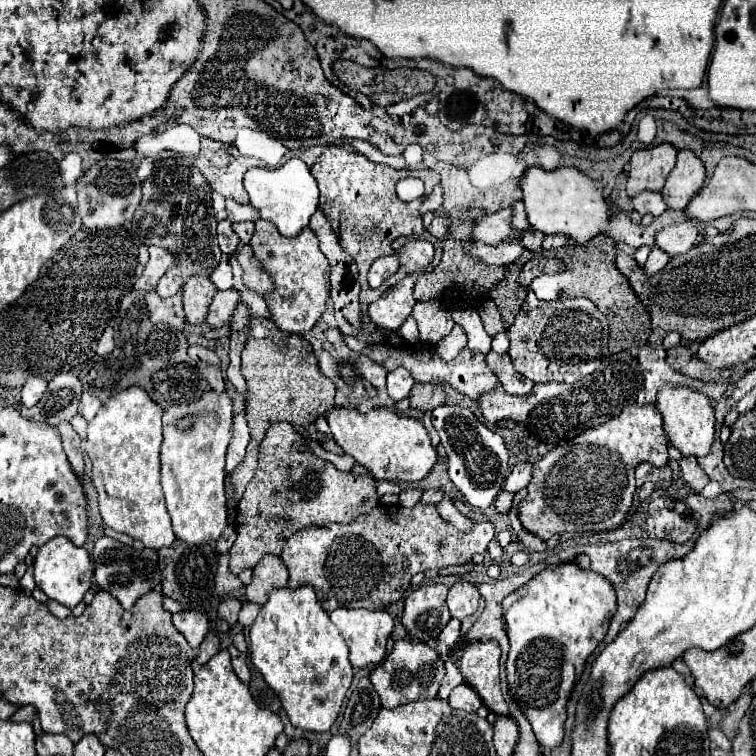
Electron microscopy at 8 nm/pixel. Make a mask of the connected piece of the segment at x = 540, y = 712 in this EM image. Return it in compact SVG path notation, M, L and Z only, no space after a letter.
M573 562L549 566L503 600L505 632L511 644L505 662L509 692L543 748L561 744L563 722L567 718L565 704L577 680L575 660L579 654L591 656L605 638L615 610L617 596L613 584Z

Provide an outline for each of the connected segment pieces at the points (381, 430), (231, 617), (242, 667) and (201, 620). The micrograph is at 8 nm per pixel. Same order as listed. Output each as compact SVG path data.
M331 408L325 418L335 442L343 448L343 452L353 456L357 464L365 466L375 480L419 482L437 462L437 452L431 446L423 424L415 418L397 416L387 408L373 408L367 414L361 414L355 408Z
M227 598L225 602L221 602L219 604L219 616L229 624L229 626L233 626L235 622L237 622L237 614L239 614L239 608L241 608L241 602L237 600L237 598Z
M235 646L229 648L229 654L231 654L231 662L233 662L233 670L235 674L239 676L241 682L249 684L249 668L247 668L247 654L245 652L239 652Z
M177 612L173 614L173 624L175 628L187 638L187 642L191 644L191 648L199 648L199 644L203 642L205 634L209 632L209 620L205 614L201 612Z

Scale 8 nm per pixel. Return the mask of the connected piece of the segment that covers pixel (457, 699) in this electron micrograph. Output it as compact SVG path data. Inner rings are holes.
M461 684L451 692L449 704L453 708L465 710L465 712L477 712L481 706L481 698L477 696L477 692L469 684Z

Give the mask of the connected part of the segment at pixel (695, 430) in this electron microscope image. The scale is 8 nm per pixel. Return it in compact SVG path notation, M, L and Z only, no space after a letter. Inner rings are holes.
M661 386L657 394L657 410L663 416L663 428L669 442L683 452L683 456L705 456L711 448L713 434L715 434L715 416L711 400L689 388L689 386Z

